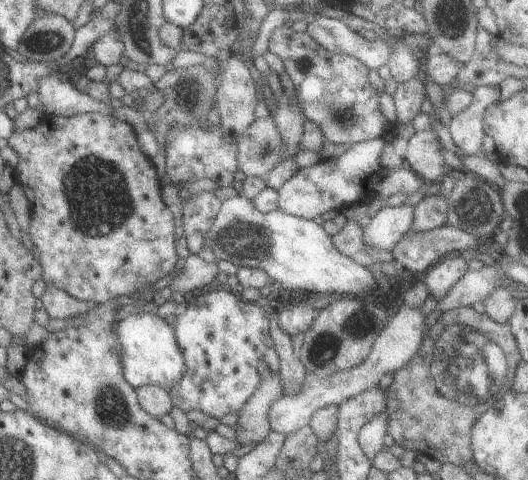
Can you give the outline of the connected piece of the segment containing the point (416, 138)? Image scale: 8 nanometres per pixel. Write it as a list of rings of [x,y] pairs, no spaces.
[[[425,129],[422,131],[415,131],[407,140],[406,149],[403,154],[403,159],[410,165],[413,172],[416,172],[426,183],[438,184],[440,178],[443,176],[442,154],[440,149],[443,143],[440,141],[437,133],[433,129]]]

